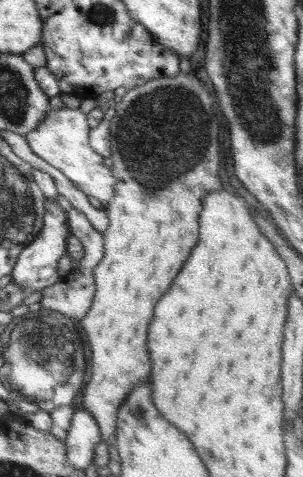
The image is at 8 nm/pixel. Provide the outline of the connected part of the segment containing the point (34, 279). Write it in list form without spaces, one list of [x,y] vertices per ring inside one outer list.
[[[46,198],[42,230],[38,233],[32,245],[26,246],[19,254],[11,270],[10,282],[20,285],[24,292],[31,293],[35,290],[42,291],[61,280],[57,271],[58,262],[60,262],[62,256],[67,255],[67,239],[70,234],[67,211],[62,209],[57,200]]]

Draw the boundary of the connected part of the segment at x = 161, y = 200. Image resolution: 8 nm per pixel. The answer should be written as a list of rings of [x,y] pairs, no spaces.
[[[178,71],[176,75],[172,77],[166,77],[161,79],[152,79],[142,84],[142,86],[127,89],[127,93],[117,99],[117,105],[111,109],[111,116],[109,118],[110,137],[111,142],[111,155],[112,168],[110,173],[114,178],[114,196],[110,197],[108,205],[104,206],[104,211],[108,216],[108,227],[103,232],[103,257],[93,270],[95,278],[95,294],[87,312],[86,316],[80,320],[81,327],[86,333],[88,347],[87,352],[89,355],[90,368],[92,375],[90,382],[86,382],[86,388],[84,388],[84,396],[82,396],[82,406],[84,409],[94,417],[94,420],[100,427],[100,435],[102,435],[102,441],[104,443],[114,442],[116,432],[116,415],[118,414],[118,407],[122,405],[122,401],[126,399],[126,395],[130,393],[140,380],[146,380],[148,374],[150,374],[150,352],[146,348],[146,340],[148,340],[148,326],[154,318],[154,306],[156,302],[160,300],[160,296],[170,288],[172,280],[176,278],[176,274],[180,272],[180,268],[184,266],[184,262],[188,260],[192,248],[199,242],[198,232],[198,216],[200,216],[200,210],[202,210],[202,198],[214,190],[220,190],[222,188],[222,182],[220,176],[216,174],[220,170],[220,142],[218,142],[218,122],[214,120],[214,116],[210,114],[212,110],[212,104],[214,100],[212,96],[206,92],[204,84],[192,76],[192,74],[184,74],[182,71]]]

